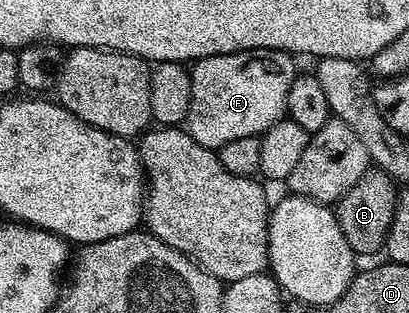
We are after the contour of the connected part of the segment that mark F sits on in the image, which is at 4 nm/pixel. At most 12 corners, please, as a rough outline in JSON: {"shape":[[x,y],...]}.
{"shape":[[237,51],[190,71],[191,137],[217,149],[286,115],[285,51]]}

